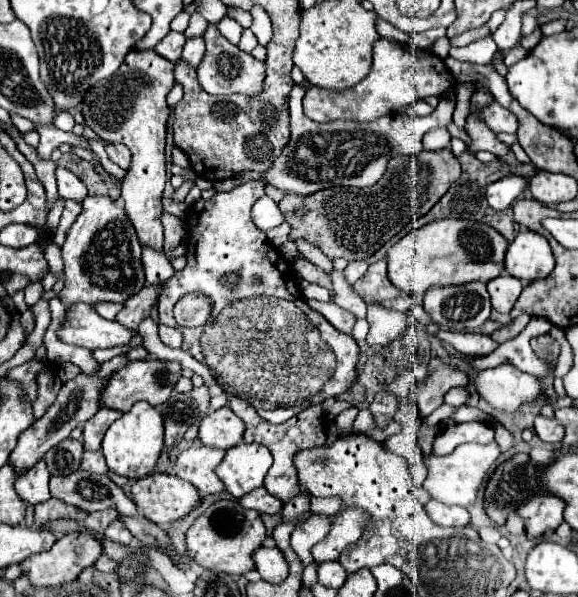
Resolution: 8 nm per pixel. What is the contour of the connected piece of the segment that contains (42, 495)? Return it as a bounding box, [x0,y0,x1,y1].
[16,461,50,507]

